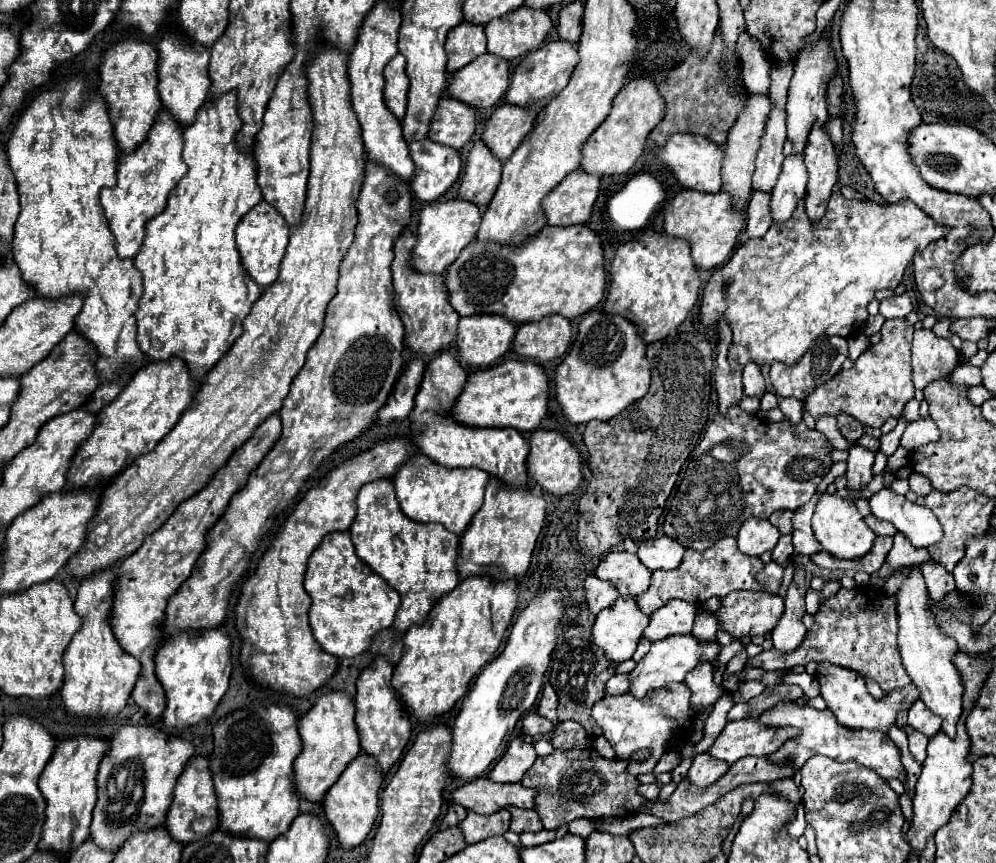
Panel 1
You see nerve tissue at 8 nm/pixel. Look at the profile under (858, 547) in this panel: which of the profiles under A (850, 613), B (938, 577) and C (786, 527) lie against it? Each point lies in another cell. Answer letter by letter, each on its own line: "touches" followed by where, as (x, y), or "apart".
A: apart
B: apart
C: apart

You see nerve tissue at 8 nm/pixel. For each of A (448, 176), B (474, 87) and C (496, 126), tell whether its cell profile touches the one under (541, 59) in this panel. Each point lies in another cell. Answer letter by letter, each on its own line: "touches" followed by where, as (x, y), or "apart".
A: apart
B: touches (509, 83)
C: touches (519, 104)

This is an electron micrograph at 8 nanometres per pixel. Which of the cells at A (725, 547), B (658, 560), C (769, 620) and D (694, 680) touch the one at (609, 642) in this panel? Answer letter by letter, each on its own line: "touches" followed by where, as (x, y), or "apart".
A: touches (639, 608)
B: apart
C: apart
D: apart

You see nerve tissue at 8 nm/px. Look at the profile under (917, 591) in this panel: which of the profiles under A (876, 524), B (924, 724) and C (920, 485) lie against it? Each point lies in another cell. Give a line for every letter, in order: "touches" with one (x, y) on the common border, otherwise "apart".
A: apart
B: touches (932, 712)
C: apart

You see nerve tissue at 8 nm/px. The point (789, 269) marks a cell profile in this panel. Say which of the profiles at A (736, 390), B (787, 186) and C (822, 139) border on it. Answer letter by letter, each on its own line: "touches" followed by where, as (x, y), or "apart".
A: touches (727, 345)
B: touches (791, 214)
C: touches (822, 215)

